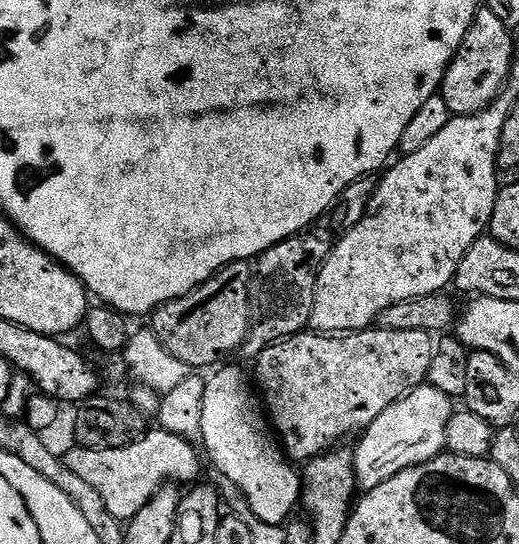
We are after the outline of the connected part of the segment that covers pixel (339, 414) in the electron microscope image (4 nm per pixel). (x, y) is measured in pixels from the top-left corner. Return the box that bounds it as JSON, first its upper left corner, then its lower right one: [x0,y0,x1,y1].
[253,326,436,462]

